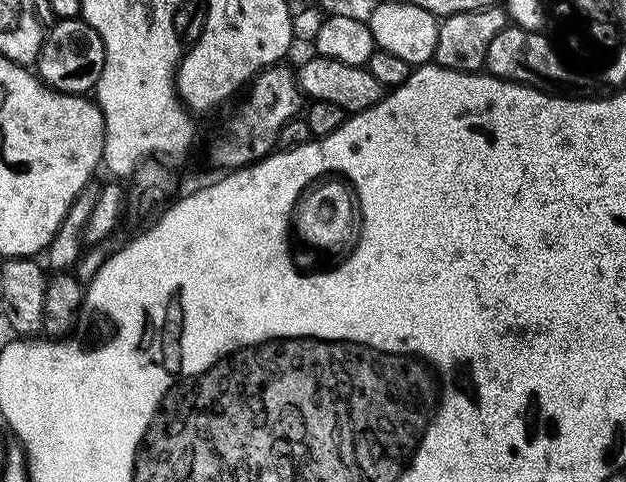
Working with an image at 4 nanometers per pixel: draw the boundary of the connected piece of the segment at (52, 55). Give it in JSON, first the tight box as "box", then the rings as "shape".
{"box":[35,17,106,95],"shape":[[[81,17],[60,18],[53,24],[46,32],[44,45],[35,62],[38,76],[60,93],[85,95],[92,92],[102,74],[103,63],[106,62],[106,49],[99,33]]]}

